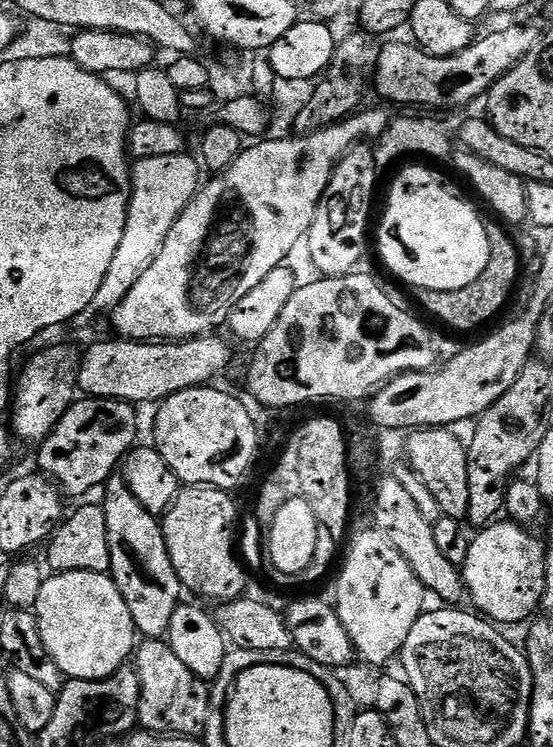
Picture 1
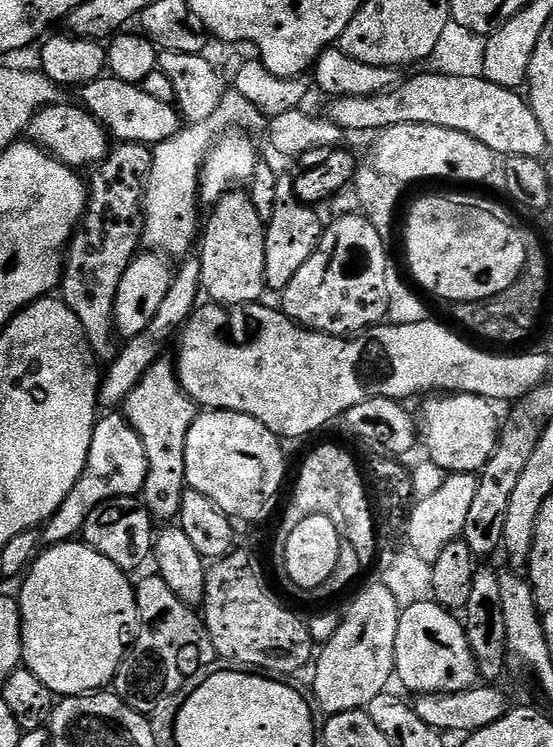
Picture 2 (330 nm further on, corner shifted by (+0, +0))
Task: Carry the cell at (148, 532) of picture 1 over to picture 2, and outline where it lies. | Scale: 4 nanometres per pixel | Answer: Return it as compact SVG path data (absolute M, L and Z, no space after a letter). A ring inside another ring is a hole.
M171 359L153 362L136 388L125 397L122 415L130 422L146 448L148 473L142 502L156 522L172 522L180 515L186 478L186 434L198 415L196 401L188 397L176 377L176 366Z

